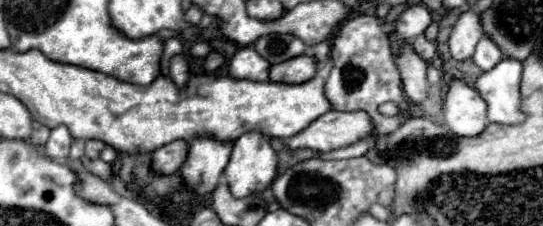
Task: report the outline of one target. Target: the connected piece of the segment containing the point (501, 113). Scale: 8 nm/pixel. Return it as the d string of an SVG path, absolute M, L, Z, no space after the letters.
M502 59L498 65L494 65L490 71L484 71L474 87L478 93L488 101L488 119L492 123L520 123L524 121L524 115L520 113L520 75L522 75L522 63L518 59Z

